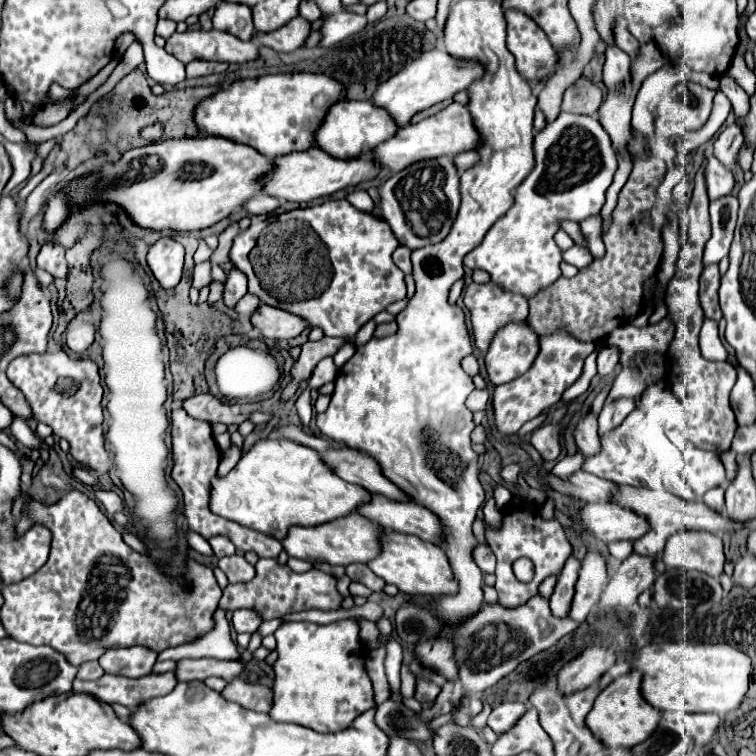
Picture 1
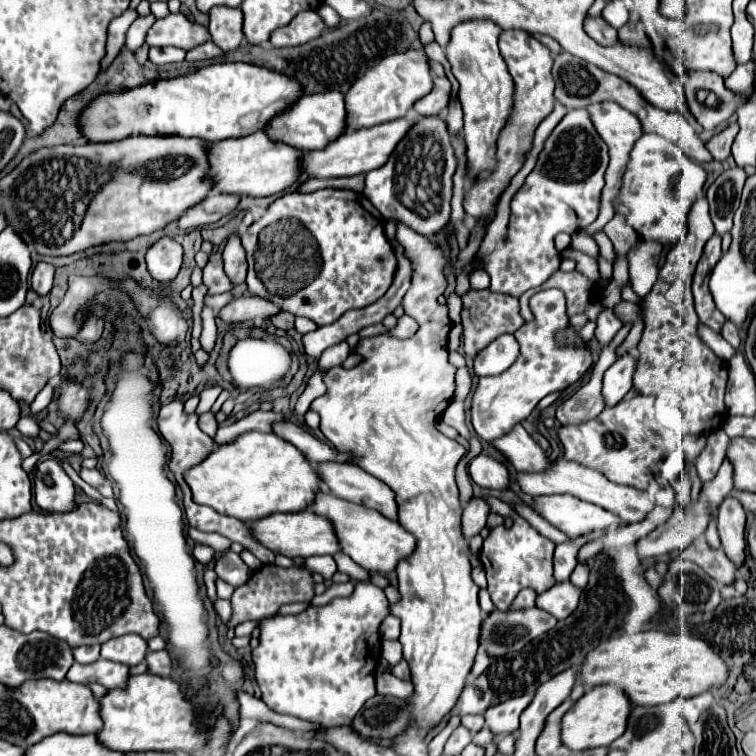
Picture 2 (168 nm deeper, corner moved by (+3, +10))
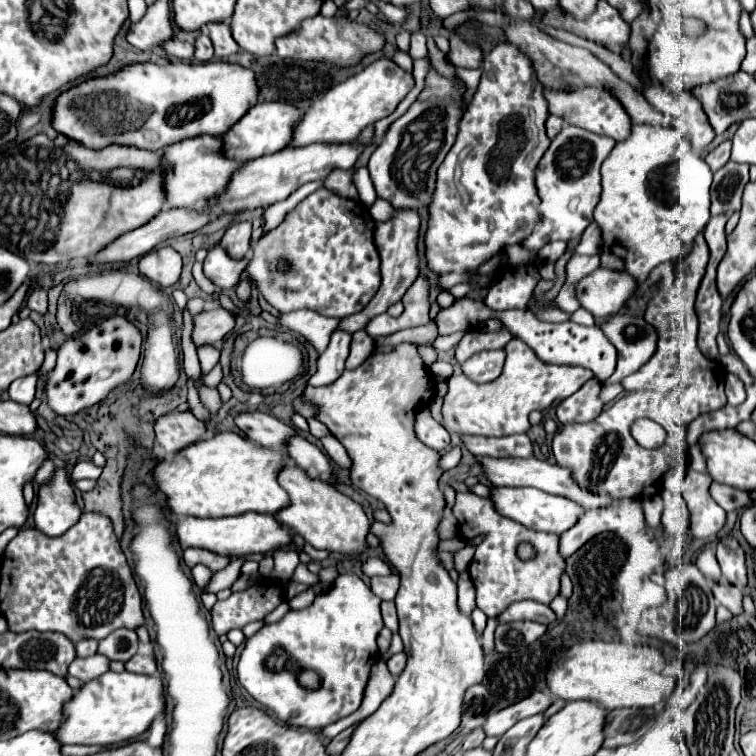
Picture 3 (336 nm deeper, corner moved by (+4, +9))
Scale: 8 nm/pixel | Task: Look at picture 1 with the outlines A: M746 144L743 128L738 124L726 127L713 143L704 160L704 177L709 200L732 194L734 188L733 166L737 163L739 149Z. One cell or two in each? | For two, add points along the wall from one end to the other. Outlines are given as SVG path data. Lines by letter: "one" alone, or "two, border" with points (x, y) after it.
A: two, border (711, 151), (722, 165), (732, 170)

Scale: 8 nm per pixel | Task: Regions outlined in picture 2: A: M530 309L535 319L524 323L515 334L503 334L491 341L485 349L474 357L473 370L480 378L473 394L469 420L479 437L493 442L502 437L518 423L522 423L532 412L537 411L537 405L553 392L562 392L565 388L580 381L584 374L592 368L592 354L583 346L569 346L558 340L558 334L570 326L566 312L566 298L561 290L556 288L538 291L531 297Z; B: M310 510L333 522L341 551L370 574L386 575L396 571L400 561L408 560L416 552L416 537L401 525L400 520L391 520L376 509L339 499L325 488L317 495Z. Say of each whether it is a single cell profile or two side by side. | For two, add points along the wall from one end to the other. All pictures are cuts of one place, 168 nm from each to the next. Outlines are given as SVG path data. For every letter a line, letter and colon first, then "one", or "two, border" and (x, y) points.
A: two, border (514, 334), (519, 354), (510, 367), (499, 374), (483, 375), (480, 378)
B: one

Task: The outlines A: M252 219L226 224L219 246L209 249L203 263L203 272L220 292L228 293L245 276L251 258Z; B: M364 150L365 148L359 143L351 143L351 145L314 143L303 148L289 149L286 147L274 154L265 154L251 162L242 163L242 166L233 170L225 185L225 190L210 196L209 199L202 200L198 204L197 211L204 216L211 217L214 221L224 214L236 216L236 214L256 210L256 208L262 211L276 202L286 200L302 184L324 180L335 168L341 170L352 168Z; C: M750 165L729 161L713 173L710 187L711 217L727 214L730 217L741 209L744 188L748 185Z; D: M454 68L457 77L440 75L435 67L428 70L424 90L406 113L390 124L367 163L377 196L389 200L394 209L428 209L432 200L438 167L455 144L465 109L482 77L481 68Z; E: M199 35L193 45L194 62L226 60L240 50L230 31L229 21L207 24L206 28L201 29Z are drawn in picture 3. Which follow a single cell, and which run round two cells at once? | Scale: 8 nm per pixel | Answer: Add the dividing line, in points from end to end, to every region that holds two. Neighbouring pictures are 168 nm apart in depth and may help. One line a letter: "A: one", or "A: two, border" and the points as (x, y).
A: two, border (219, 246), (232, 257), (237, 258), (242, 257), (249, 251)
B: one
C: one
D: two, border (456, 77), (465, 85), (463, 103), (467, 106)
E: two, border (206, 28), (212, 42), (215, 59)

